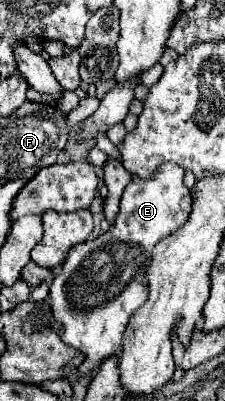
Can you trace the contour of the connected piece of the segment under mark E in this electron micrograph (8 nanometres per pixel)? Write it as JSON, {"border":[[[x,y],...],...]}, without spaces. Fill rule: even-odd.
{"border":[[[172,163],[160,165],[152,177],[132,177],[126,185],[120,201],[120,213],[114,225],[92,241],[84,241],[74,245],[68,251],[68,257],[62,263],[62,273],[54,277],[50,285],[50,299],[52,299],[52,313],[64,325],[62,341],[78,349],[86,355],[84,363],[78,369],[68,369],[68,379],[78,379],[82,375],[90,375],[90,371],[100,365],[104,359],[116,355],[122,347],[122,335],[128,325],[130,315],[144,305],[144,297],[148,295],[148,285],[144,285],[144,273],[148,271],[148,261],[152,261],[152,249],[156,243],[170,235],[172,231],[180,229],[188,217],[188,209],[192,203],[190,189],[182,183],[184,169]]]}

